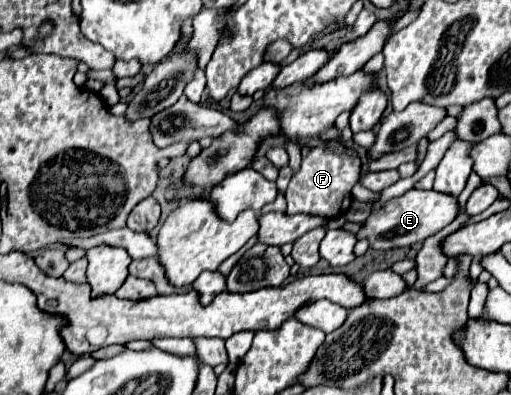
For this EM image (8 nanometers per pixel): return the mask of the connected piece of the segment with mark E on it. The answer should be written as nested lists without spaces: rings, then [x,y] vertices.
[[[408,190],[406,194],[384,202],[378,210],[372,210],[366,222],[356,232],[358,240],[368,240],[374,250],[390,250],[398,246],[410,246],[426,240],[436,234],[444,226],[448,226],[458,214],[458,200],[454,196],[446,196],[434,190]]]

